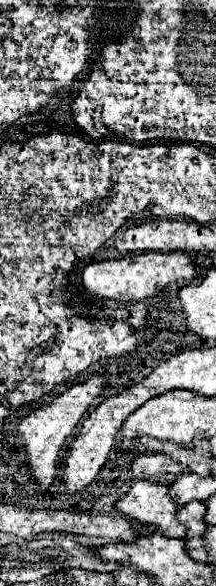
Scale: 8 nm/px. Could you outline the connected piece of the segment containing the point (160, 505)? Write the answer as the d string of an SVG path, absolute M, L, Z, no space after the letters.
M138 480L130 492L116 502L118 510L142 524L152 524L168 538L184 538L186 528L176 520L178 504L170 496L170 484Z

